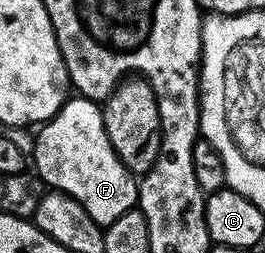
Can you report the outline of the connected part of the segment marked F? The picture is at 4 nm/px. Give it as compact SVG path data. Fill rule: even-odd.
M66 98L53 117L40 124L33 140L31 163L37 166L36 174L45 184L79 201L103 229L137 207L138 180L119 161L115 149L111 149L101 107L92 99Z

